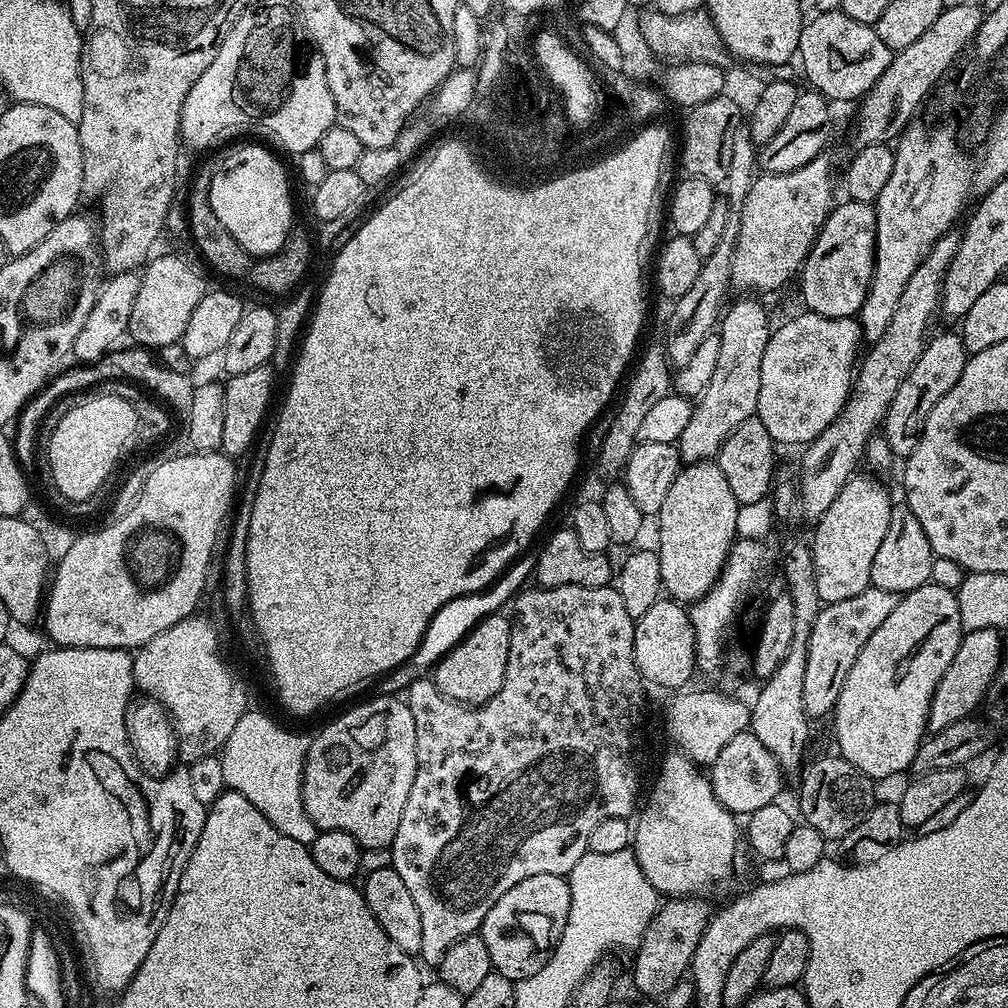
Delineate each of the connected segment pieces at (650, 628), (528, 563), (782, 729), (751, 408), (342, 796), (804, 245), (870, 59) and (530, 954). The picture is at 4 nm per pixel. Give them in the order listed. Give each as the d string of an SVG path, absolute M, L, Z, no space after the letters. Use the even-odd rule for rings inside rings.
M661 598L635 620L634 658L641 677L649 685L680 690L694 672L694 641L692 638L692 618L689 609L681 601Z
M521 555L514 563L510 564L486 591L460 596L442 606L442 609L438 610L434 618L431 619L430 626L427 627L426 634L423 635L423 640L413 656L413 663L417 667L428 665L431 667L439 663L441 657L452 649L454 645L460 643L481 620L499 611L500 606L504 605L505 607L535 573L536 556L528 555ZM527 579L528 581L526 581Z
M790 543L782 554L782 572L786 582L786 594L793 603L793 639L786 658L771 678L763 681L761 690L751 703L749 731L755 734L760 742L772 754L781 771L795 773L803 765L802 758L808 742L810 732L808 724L810 718L805 714L802 706L802 681L805 678L806 650L809 646L810 630L817 620L817 615L822 607L816 589L815 570L811 549L804 543Z
M756 298L733 299L718 321L718 362L704 393L695 401L686 430L678 441L680 459L684 464L712 460L720 453L722 442L746 418L756 415L758 386L762 386L762 354L770 335L768 312Z
M377 695L365 704L354 705L349 712L330 721L316 737L311 737L308 757L304 763L302 786L306 814L310 814L317 829L346 830L346 834L354 834L364 850L391 849L394 834L398 834L398 822L402 822L402 810L406 810L406 798L410 798L410 786L414 786L416 773L414 718L407 703L395 695Z
M821 154L813 158L810 162L806 162L806 166L798 166L798 170L790 170L789 172L783 172L782 174L774 174L773 172L764 172L763 174L757 175L756 179L752 181L752 185L750 186L750 190L746 194L746 202L742 202L742 210L739 212L740 214L740 225L738 226L738 238L736 239L736 245L734 246L734 262L730 266L730 278L732 279L732 288L738 290L741 288L741 293L744 294L760 294L756 292L776 292L780 287L783 286L784 283L787 282L788 279L795 277L797 273L799 273L800 269L804 266L804 259L808 256L808 252L812 248L812 243L816 241L816 236L820 232L820 228L826 222L826 218L828 217L829 212L832 211L834 207L834 199L832 200L832 164L827 160L827 155Z
M839 10L821 11L820 16L814 22L805 24L800 32L798 64L802 76L829 101L859 101L872 89L874 82L878 82L886 66L890 66L893 55L893 49L888 48L882 38L878 38L873 25L854 22L854 18Z
M534 874L534 878L526 878L526 882L518 882L494 906L490 906L490 914L482 922L478 935L486 942L486 950L490 954L490 962L495 972L502 974L513 982L530 978L530 974L538 974L542 966L546 966L549 954L556 949L558 938L566 926L566 918L570 914L570 890L565 877L554 874Z

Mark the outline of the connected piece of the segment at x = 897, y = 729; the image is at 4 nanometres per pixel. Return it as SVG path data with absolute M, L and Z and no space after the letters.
M929 582L918 586L913 592L903 593L900 596L898 606L894 606L892 613L886 617L886 622L882 622L882 626L878 626L878 630L874 630L874 634L870 634L866 646L862 646L862 650L854 658L854 666L850 666L850 674L846 674L846 682L842 682L842 690L838 694L838 702L830 713L832 728L836 731L836 744L840 747L837 748L838 755L846 762L850 762L850 766L862 770L862 774L869 776L873 782L880 782L880 780L886 779L887 776L896 776L899 772L905 771L907 773L918 754L921 742L926 739L928 710L932 701L932 695L938 686L938 682L946 674L946 666L950 666L950 662L954 662L954 654L958 654L960 637L963 632L964 627L962 626L962 618L958 614L958 602L956 601L955 591Z

